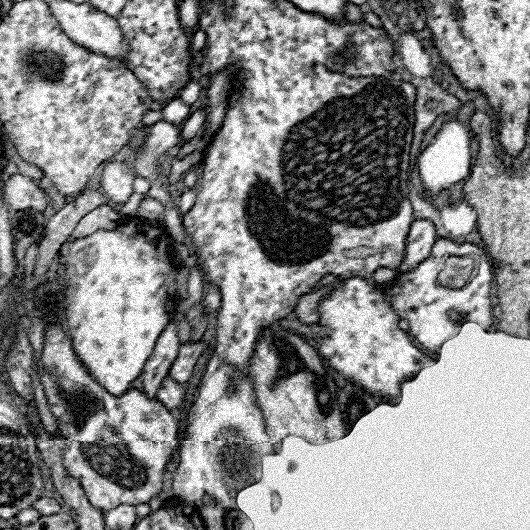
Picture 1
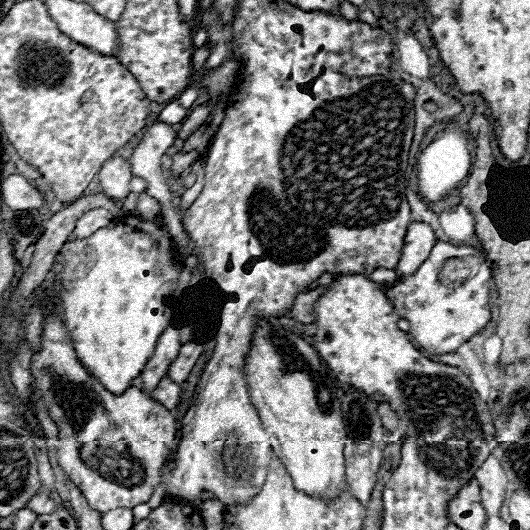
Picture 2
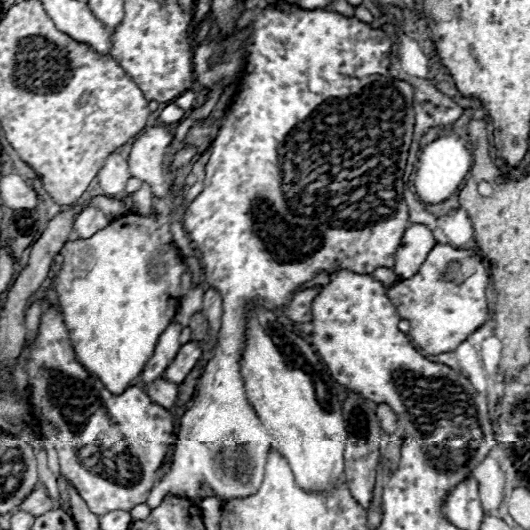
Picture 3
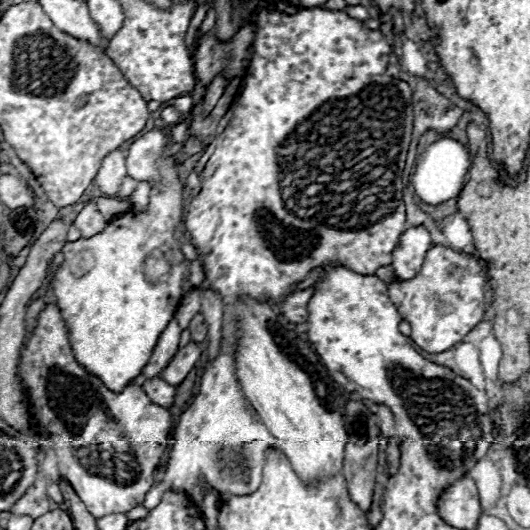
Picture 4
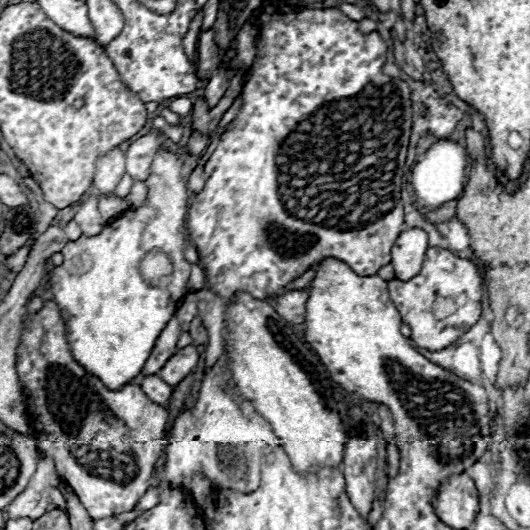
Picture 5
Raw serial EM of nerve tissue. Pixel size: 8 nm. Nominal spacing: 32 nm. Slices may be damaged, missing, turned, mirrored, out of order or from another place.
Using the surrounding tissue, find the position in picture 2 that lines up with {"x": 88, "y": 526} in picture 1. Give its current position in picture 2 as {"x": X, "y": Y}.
{"x": 88, "y": 526}

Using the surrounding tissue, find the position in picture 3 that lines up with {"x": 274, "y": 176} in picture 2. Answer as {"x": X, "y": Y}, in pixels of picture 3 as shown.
{"x": 274, "y": 176}

